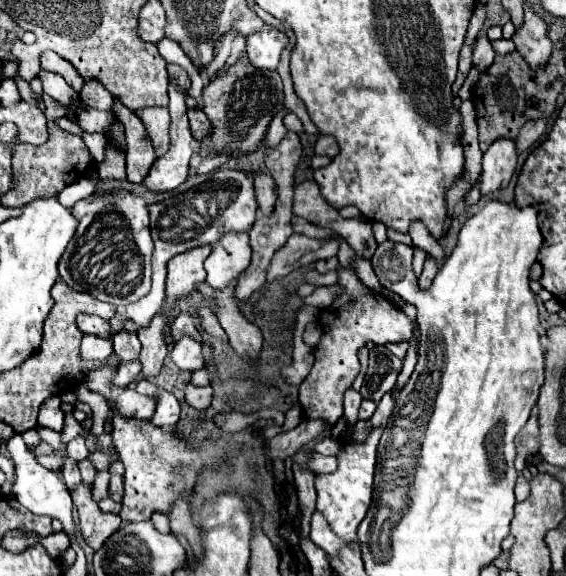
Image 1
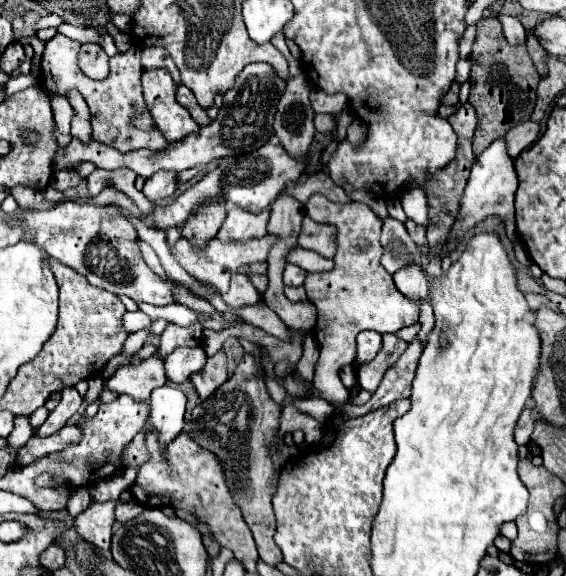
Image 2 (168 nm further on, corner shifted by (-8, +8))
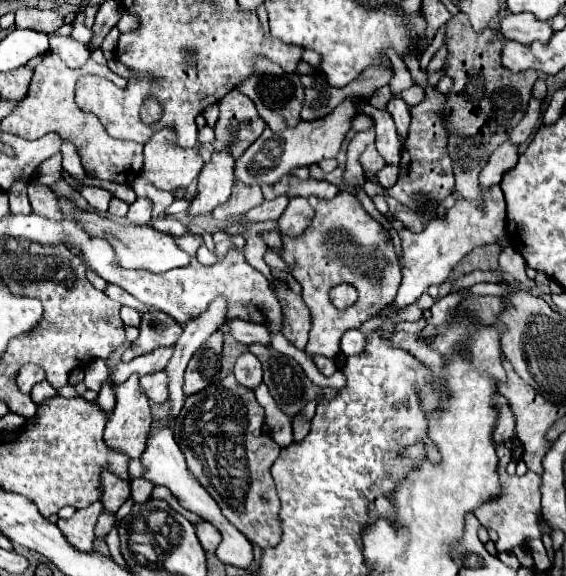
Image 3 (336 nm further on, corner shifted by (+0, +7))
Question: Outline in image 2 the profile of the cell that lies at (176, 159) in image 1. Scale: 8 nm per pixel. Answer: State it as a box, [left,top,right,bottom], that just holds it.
[143,172,177,202]

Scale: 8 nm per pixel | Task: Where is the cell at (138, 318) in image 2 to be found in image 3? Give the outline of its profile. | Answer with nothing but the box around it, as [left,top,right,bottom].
[121,307,141,327]

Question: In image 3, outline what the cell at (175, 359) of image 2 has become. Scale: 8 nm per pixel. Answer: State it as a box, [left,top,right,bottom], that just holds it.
[141,371,169,403]

